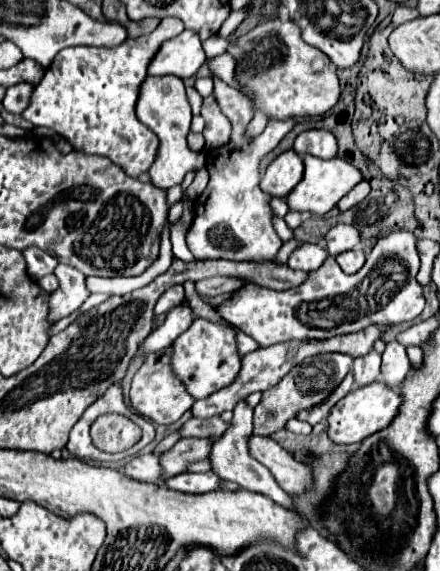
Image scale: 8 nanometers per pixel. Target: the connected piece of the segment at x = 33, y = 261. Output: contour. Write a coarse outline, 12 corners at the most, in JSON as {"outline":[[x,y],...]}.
{"outline":[[38,247],[23,251],[36,281],[54,272],[58,260]]}

